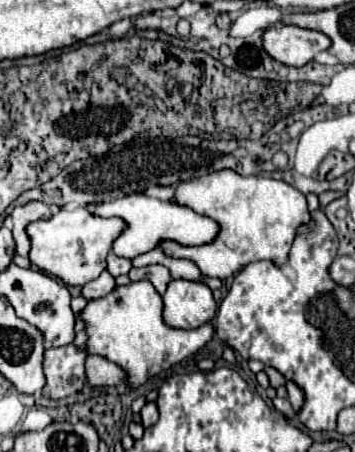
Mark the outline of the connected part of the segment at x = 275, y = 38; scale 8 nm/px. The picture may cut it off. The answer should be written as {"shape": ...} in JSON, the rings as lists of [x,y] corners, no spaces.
{"shape":[[[284,24],[280,28],[266,28],[262,44],[272,60],[298,68],[312,60],[318,52],[324,52],[330,40],[322,32]]]}

